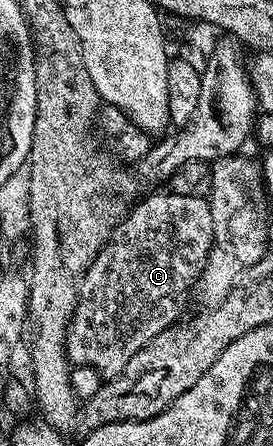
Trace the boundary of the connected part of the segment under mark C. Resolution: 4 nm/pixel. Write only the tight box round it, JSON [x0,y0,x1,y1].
[65,191,213,379]

